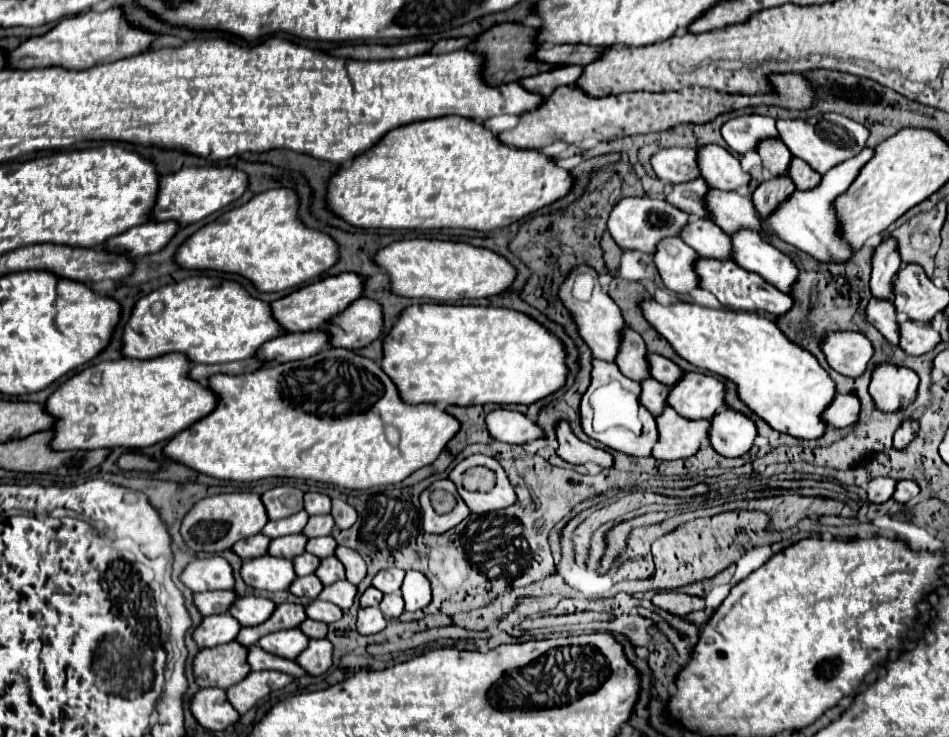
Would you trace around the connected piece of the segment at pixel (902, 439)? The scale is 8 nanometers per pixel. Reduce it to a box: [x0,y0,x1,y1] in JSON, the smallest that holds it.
[893,420,919,448]

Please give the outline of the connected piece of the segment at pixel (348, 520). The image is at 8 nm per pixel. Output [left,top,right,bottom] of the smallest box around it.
[331,500,357,528]

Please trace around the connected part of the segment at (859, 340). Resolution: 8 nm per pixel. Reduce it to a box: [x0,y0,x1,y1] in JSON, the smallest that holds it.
[821,332,873,376]

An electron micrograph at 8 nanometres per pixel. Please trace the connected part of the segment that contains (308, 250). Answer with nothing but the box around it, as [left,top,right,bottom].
[175,188,339,292]

